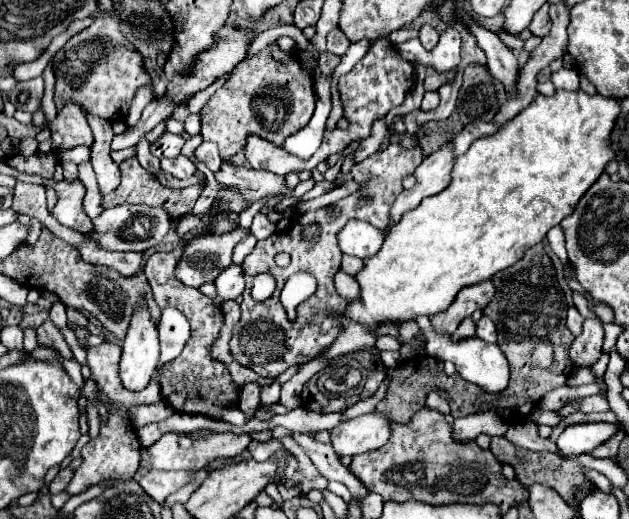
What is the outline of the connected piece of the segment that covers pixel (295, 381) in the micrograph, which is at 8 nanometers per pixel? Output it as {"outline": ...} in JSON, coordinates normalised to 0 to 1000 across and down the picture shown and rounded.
{"outline":[[[502,690],[490,701],[483,701],[483,709],[477,709],[455,740],[448,740],[448,763],[445,763],[445,778],[455,782],[458,790],[467,790],[474,782],[480,782],[480,771],[477,771],[477,755],[480,755],[480,744],[486,740],[490,728],[496,728],[502,717],[515,713],[525,705],[525,694],[521,690]]]}

